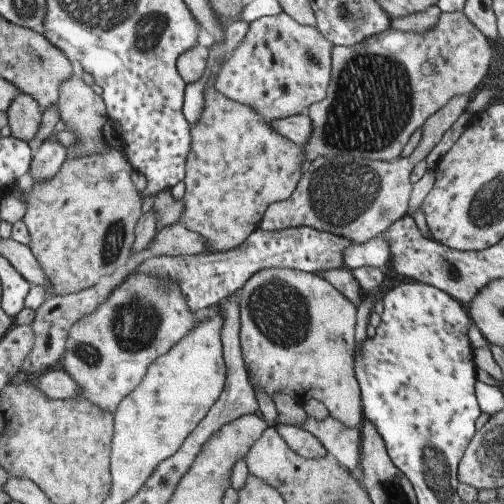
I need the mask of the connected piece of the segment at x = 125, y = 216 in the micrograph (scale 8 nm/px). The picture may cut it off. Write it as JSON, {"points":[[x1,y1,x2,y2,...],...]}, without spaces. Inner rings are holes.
{"points":[[110,147,104,154,68,158,54,178,46,182,33,182,29,189,19,188,20,196,24,196,22,200,26,200,23,222,30,232,28,248,36,256,50,282,50,286,45,288,48,298,86,290,96,286,100,278,114,274,122,266,130,266,132,244,136,238,134,226,143,213,140,192,131,180,133,171,125,153]]}

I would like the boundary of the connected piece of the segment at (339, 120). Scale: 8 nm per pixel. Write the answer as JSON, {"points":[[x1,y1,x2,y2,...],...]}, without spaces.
{"points":[[463,11,440,13,436,26,434,26,432,30,424,32,422,35,418,34,418,32,391,27,388,30,384,30,384,32,380,32,380,34,368,36,368,38,362,40,362,42,356,42,354,46,334,45,332,49,331,79,328,84,327,94,320,102,311,104,306,111,312,123,312,134,310,134,308,142,306,142,306,145,303,147,306,162,314,162,316,158,334,158,344,164,348,164,348,162,354,162,354,160,356,160,356,162,390,161,394,160,394,158,401,157,404,146,408,144,413,135,421,132,424,122,426,122,432,114,440,110,443,106,446,106,454,96,468,96,468,94,474,92,474,90,482,84,482,80,484,80,486,74,488,74,490,62,492,62,492,54,490,41,466,18]]}

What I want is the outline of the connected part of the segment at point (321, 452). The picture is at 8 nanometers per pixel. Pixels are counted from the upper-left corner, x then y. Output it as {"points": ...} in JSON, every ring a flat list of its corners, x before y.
{"points":[[279,423,275,428,288,444,288,448,306,459,324,458,329,455,320,440,299,427]]}

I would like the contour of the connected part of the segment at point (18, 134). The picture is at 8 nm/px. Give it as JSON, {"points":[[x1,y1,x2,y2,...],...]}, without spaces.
{"points":[[18,93,8,105,6,112,11,136,24,140,36,138,36,132,40,128,42,110,35,98,26,93]]}

